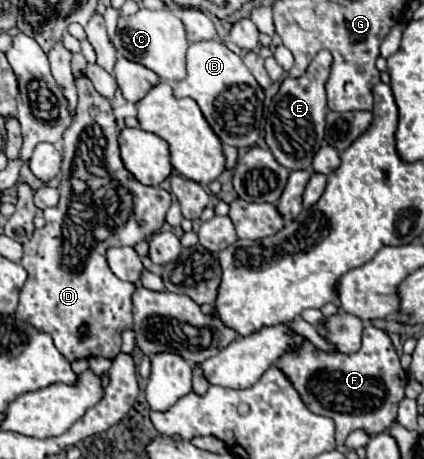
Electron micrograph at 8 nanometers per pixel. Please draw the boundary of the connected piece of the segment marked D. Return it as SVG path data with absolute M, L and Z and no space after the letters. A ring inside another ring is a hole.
M88 77L76 79L78 89L78 107L76 117L72 125L64 133L64 159L62 153L52 143L38 143L32 157L30 157L30 169L40 181L54 179L60 173L60 163L64 169L62 183L60 183L60 203L56 207L44 209L46 227L36 229L34 237L24 245L24 257L20 265L28 271L28 279L20 291L20 303L16 309L16 317L34 325L40 331L46 331L52 335L56 349L68 359L88 359L92 355L102 355L106 359L114 359L120 353L122 337L120 333L126 327L132 327L132 293L134 283L126 283L118 279L108 263L106 263L106 251L110 247L134 247L136 243L144 241L146 237L160 231L164 225L166 211L170 207L170 193L162 187L146 187L140 181L134 183L134 177L130 171L126 171L120 149L118 149L118 127L114 121L114 113L110 107L110 101L102 97L92 81ZM88 323L90 327L90 339L80 341L78 327Z

